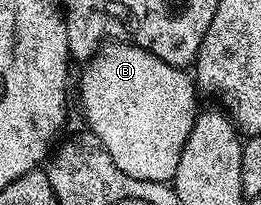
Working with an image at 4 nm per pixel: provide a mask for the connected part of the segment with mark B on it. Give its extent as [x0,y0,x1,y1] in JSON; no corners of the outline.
[79,40,197,183]

